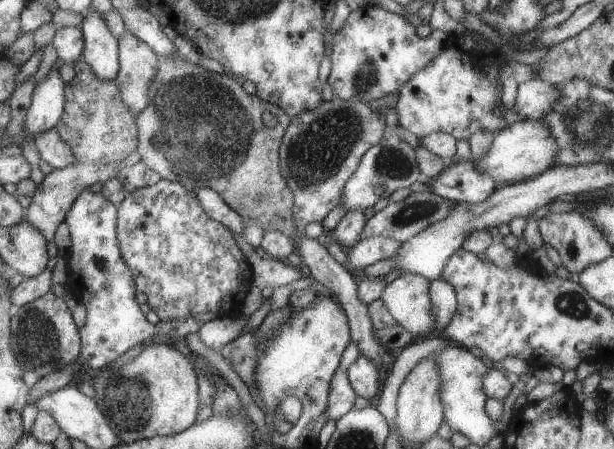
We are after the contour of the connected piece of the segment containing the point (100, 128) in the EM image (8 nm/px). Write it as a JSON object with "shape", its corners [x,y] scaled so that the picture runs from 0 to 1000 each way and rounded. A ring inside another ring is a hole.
{"shape":[[[135,131],[121,140],[122,171],[106,185],[106,252],[91,287],[121,341],[124,363],[200,365],[217,336],[225,336],[221,256],[200,229],[189,176],[164,180],[151,167]]]}

